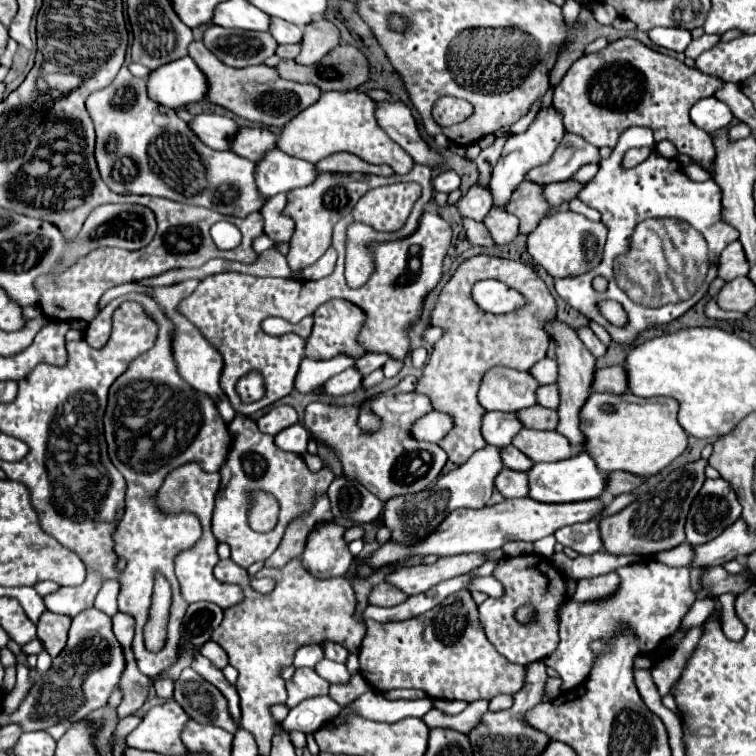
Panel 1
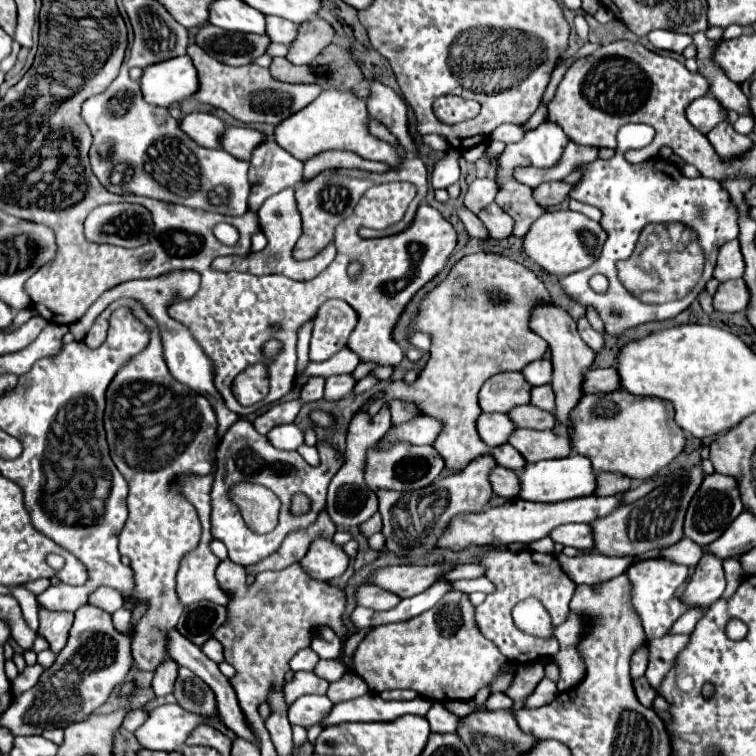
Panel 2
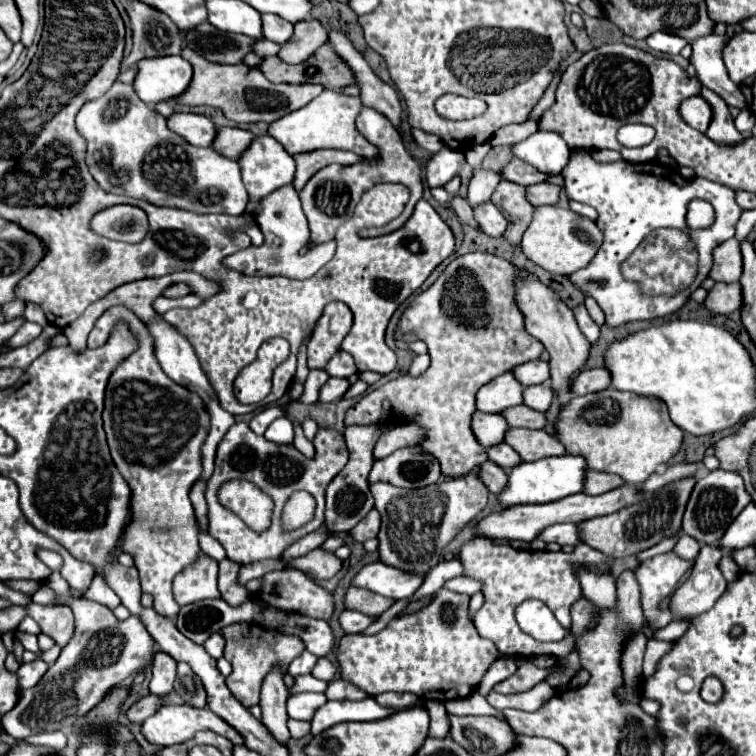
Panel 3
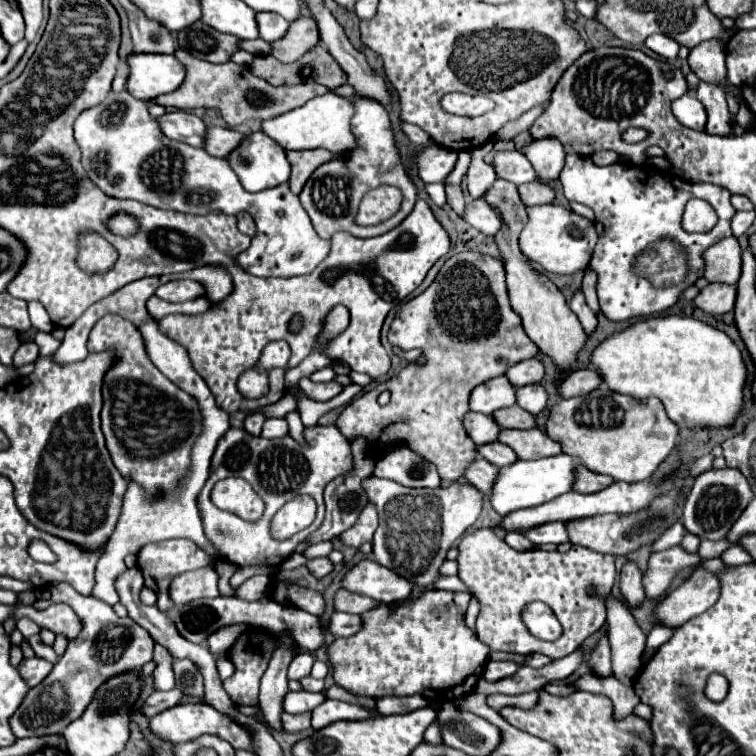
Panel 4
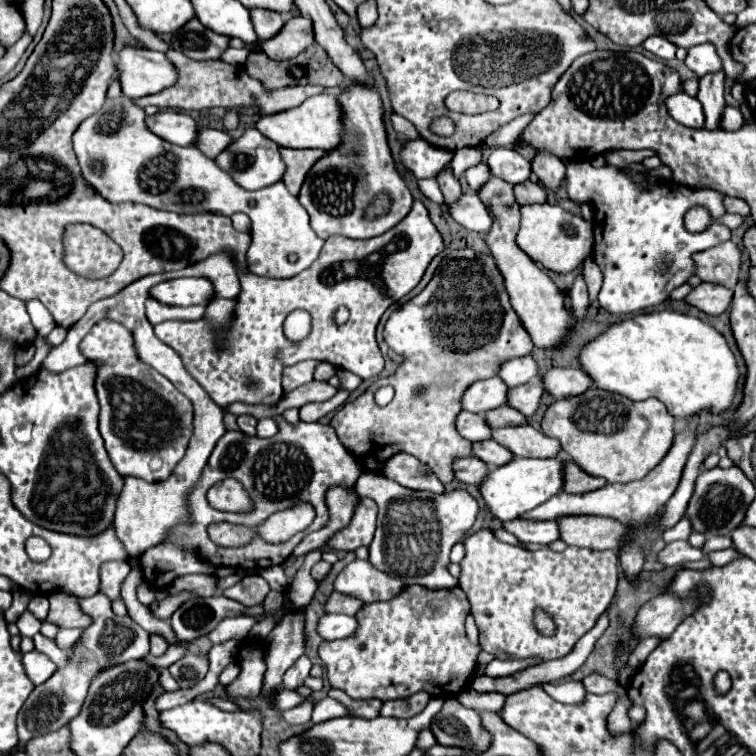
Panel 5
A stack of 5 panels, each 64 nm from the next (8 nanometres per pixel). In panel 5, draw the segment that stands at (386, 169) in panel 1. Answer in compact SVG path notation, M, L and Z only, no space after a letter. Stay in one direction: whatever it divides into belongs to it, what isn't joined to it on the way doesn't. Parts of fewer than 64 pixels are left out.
M282 148L280 154L288 166L288 170L284 174L284 184L294 196L298 196L300 186L308 174L308 170L312 168L312 164L316 164L316 160L320 160L320 156L326 156L324 150L288 150L288 148Z

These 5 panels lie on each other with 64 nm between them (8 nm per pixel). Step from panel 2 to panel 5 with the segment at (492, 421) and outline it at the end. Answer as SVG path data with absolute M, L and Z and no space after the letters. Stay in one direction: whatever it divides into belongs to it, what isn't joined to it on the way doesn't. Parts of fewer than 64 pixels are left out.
M462 410L458 414L456 428L470 442L480 442L480 440L492 438L492 428L486 424L486 420L484 420L482 414L474 414L474 412Z

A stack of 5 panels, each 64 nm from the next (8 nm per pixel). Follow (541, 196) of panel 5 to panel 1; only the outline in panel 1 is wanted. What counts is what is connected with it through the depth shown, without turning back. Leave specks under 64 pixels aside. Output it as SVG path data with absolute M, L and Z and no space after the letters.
M566 180L566 182L556 182L544 186L544 196L550 202L550 206L560 206L562 202L570 202L578 196L580 188L584 188L582 182L578 180Z

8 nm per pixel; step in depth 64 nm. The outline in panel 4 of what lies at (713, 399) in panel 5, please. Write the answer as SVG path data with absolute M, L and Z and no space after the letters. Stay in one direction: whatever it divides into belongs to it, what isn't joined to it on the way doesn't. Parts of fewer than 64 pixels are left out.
M648 318L602 342L592 354L594 368L614 392L638 400L656 396L676 424L732 426L744 406L746 362L732 338L696 318Z

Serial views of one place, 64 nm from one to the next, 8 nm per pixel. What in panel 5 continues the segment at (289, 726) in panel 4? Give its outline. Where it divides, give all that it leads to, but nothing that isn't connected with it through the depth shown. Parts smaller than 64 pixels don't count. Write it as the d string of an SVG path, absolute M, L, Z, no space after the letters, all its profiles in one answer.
M302 702L298 708L286 710L282 714L282 718L288 724L308 724L310 722L310 714L312 714L312 702Z

